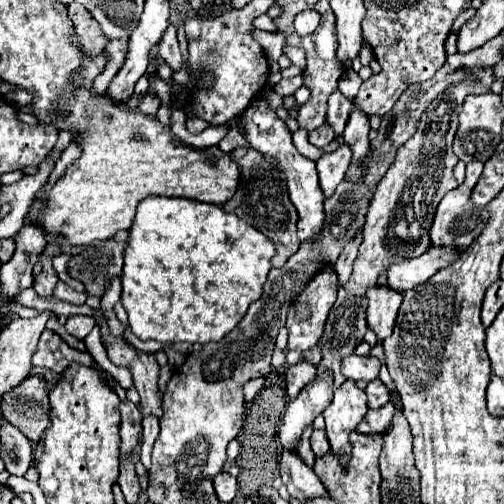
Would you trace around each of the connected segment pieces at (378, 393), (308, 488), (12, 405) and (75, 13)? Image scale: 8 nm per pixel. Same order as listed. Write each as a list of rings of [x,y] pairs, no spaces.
[[[373,379],[369,385],[367,385],[367,389],[365,389],[365,393],[367,393],[367,397],[369,397],[369,409],[379,409],[379,407],[383,407],[387,401],[389,401],[389,391],[387,391],[387,387],[381,383],[381,379]]]
[[[283,451],[281,461],[281,479],[291,497],[305,501],[309,497],[325,497],[327,491],[317,479],[313,469],[299,457],[299,451]]]
[[[35,375],[27,377],[23,383],[19,383],[15,389],[1,397],[1,411],[3,417],[23,435],[27,435],[31,441],[39,441],[49,425],[49,391],[45,389],[45,383]]]
[[[71,3],[69,7],[69,19],[73,21],[75,25],[75,31],[77,31],[77,39],[83,47],[83,51],[87,53],[101,53],[105,49],[105,35],[99,27],[99,23],[91,17],[91,13],[87,9],[83,9],[83,5],[79,3]]]

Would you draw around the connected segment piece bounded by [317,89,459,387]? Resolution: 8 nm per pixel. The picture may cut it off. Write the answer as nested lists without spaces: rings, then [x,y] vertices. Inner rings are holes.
[[[453,89],[443,91],[435,99],[435,103],[427,107],[425,115],[417,123],[417,131],[397,149],[397,155],[389,165],[389,171],[379,181],[375,195],[369,203],[367,221],[363,229],[363,243],[353,263],[353,273],[349,281],[339,287],[337,301],[329,311],[325,331],[317,343],[323,353],[323,361],[317,365],[317,371],[331,369],[335,373],[333,387],[339,387],[345,381],[345,377],[341,375],[341,359],[355,353],[357,347],[355,339],[363,337],[367,331],[367,321],[365,321],[367,289],[373,287],[373,283],[377,283],[377,275],[385,271],[389,265],[417,257],[431,247],[429,227],[433,225],[435,209],[439,201],[445,197],[445,193],[457,187],[457,181],[453,177],[453,167],[459,159],[451,149],[457,123],[443,123],[443,117],[459,113],[459,109],[453,107],[451,103],[453,103]]]

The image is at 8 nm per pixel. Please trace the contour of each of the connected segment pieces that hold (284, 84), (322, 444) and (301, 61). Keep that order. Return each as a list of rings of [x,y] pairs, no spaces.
[[[297,75],[297,77],[291,77],[291,79],[281,79],[279,83],[273,85],[273,93],[285,97],[285,95],[293,95],[299,87],[303,85],[303,77]]]
[[[317,429],[313,431],[313,435],[311,435],[311,449],[313,449],[315,455],[323,455],[323,453],[329,451],[329,439],[327,439],[325,431],[317,431]]]
[[[285,45],[283,47],[283,55],[287,55],[291,59],[293,65],[305,69],[305,51],[301,47],[291,47],[291,45]]]

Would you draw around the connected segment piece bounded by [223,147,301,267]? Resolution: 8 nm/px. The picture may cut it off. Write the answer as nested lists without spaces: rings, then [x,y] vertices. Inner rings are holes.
[[[253,147],[233,149],[231,159],[241,169],[241,183],[237,185],[237,193],[233,195],[233,199],[223,203],[223,209],[227,213],[235,213],[239,219],[247,221],[249,225],[253,225],[255,229],[265,233],[275,243],[275,249],[277,249],[275,257],[271,259],[273,267],[283,267],[287,263],[287,259],[301,245],[297,239],[297,209],[289,201],[285,179],[281,175],[281,171],[277,171],[277,167],[273,163],[265,161],[265,157],[259,151],[255,151]]]

